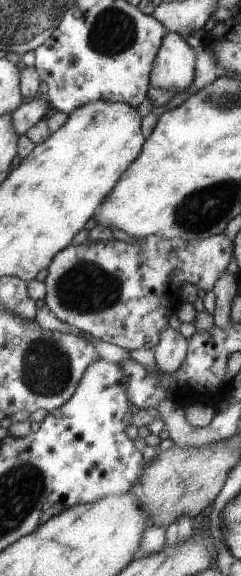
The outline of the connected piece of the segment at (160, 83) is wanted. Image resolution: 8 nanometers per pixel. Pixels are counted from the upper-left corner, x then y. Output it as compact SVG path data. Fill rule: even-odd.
M167 31L162 50L154 59L154 74L149 74L149 86L160 90L185 90L194 78L196 51L182 35Z

